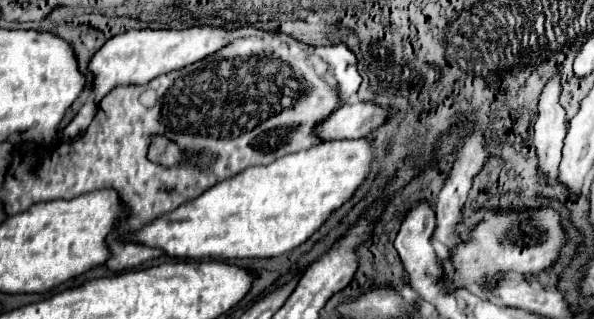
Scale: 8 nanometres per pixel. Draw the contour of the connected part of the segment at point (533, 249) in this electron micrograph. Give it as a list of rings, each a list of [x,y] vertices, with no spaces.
[[[550,207],[522,213],[486,213],[484,221],[466,235],[464,243],[458,245],[458,249],[450,257],[450,263],[456,269],[454,285],[480,289],[482,285],[496,281],[498,275],[502,275],[504,271],[518,271],[522,275],[540,273],[554,263],[564,241],[566,235],[560,229],[560,217]]]

